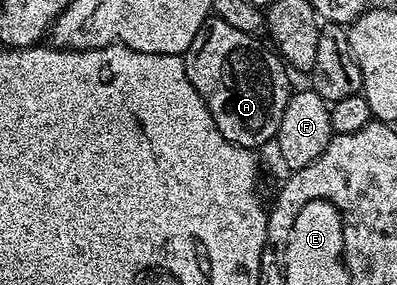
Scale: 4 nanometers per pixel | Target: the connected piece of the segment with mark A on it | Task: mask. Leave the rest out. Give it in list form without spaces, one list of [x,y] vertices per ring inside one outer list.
[[[209,17],[197,29],[193,45],[183,55],[185,73],[193,89],[201,93],[217,129],[221,129],[221,137],[233,145],[252,149],[260,149],[276,138],[287,100],[293,92],[283,60],[257,40],[254,34]]]

